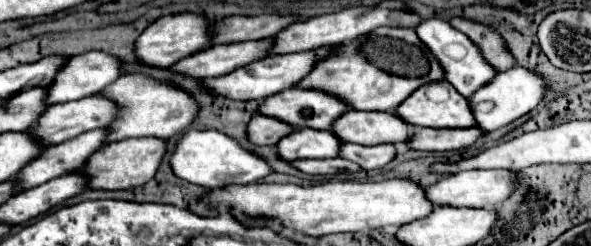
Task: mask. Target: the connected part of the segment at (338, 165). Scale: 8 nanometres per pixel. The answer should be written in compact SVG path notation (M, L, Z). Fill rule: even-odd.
M332 158L332 160L294 160L292 162L298 170L306 174L336 174L336 172L360 172L362 168L346 158Z

